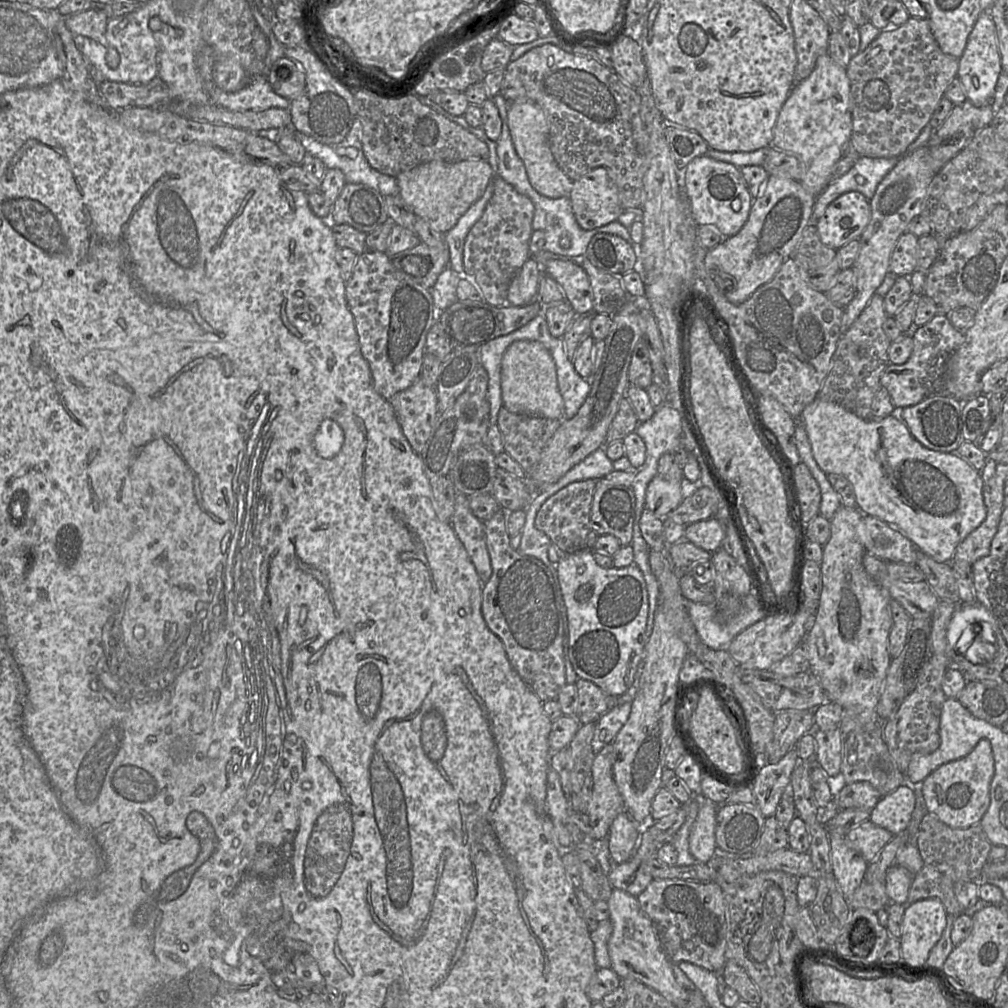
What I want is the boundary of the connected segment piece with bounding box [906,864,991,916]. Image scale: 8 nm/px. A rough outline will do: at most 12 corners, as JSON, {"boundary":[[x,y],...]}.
{"boundary":[[925,864],[913,876],[906,904],[938,898],[947,916],[972,916],[987,904],[964,909],[954,882]]}

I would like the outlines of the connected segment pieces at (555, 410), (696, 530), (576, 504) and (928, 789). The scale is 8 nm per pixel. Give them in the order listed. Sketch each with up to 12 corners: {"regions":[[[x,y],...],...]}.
{"regions":[[[518,340],[501,361],[503,406],[549,419],[564,413],[555,361]],[[714,517],[689,524],[683,540],[709,552],[725,537]],[[597,480],[573,482],[540,507],[535,527],[565,553],[592,530]],[[991,743],[912,787],[951,828],[979,824],[995,772]]]}

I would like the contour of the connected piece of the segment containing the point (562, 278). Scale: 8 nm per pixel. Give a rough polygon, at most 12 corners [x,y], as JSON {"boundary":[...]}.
{"boundary":[[571,259],[547,260],[553,278],[577,315],[593,309],[586,271]]}

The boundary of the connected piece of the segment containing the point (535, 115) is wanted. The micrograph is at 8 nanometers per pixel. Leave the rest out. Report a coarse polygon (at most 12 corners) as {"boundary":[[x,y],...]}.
{"boundary":[[509,102],[507,123],[533,188],[568,196],[574,180],[549,142],[544,110]]}

